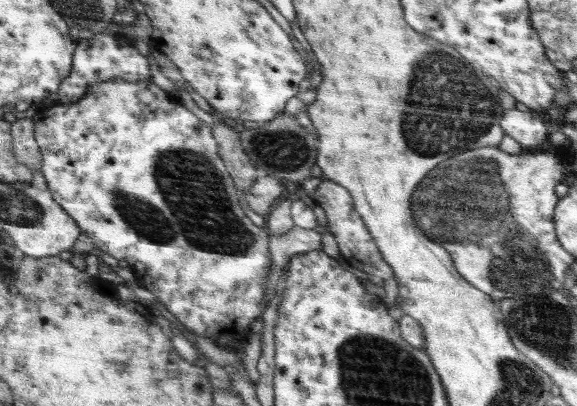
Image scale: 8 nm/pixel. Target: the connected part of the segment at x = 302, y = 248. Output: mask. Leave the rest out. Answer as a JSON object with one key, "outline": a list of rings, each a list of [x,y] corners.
{"outline":[[[293,226],[284,234],[270,237],[270,272],[266,274],[265,301],[268,304],[276,295],[276,285],[282,277],[282,269],[292,256],[309,251],[322,250],[322,235],[310,228]]]}

